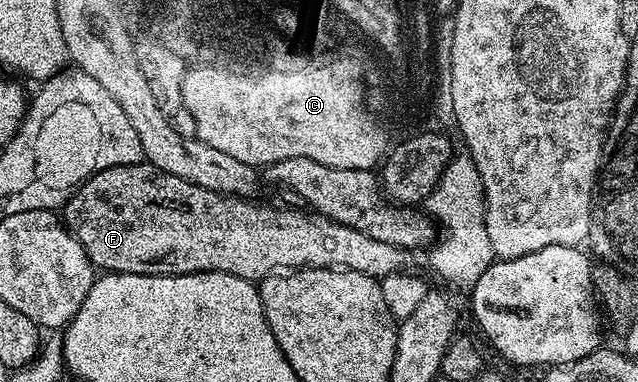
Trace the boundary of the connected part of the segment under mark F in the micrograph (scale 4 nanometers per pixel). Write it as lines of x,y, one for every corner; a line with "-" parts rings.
137,163
132,165
112,166
91,174
70,197
64,206
64,224
70,234
84,247
88,259
95,270
106,273
139,273
149,277
179,277
189,273
223,273
236,275
245,281
261,282
263,277
277,274
279,271
293,271
295,269
351,269
360,271
369,277
379,279
387,277
389,273
400,273
407,268
411,254
400,247
392,247
392,243
380,243
380,239
372,239
372,235
364,235
364,231
356,231
356,227
348,227
328,219
322,213
307,212
302,209
277,209
274,205
257,205
257,200
244,197
232,197
224,193
213,193
204,187
196,187
184,179
176,179
176,175
168,175
160,171
155,165

